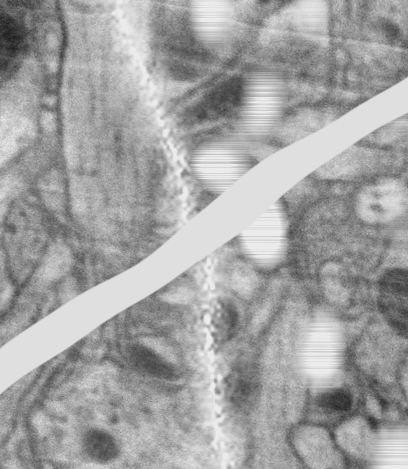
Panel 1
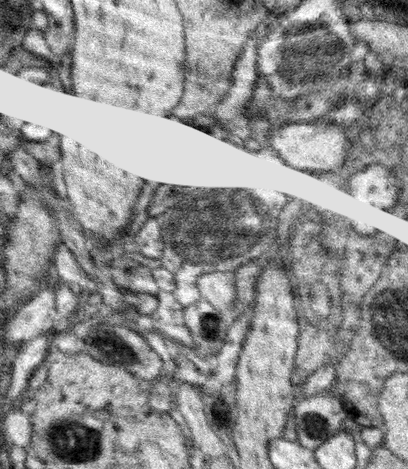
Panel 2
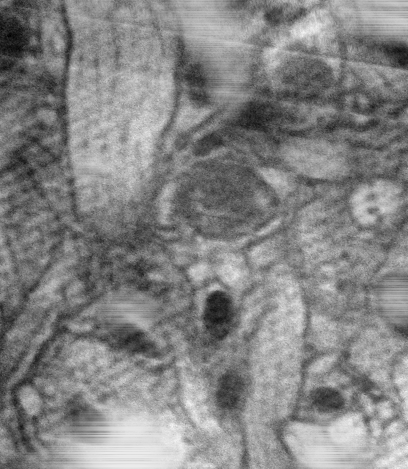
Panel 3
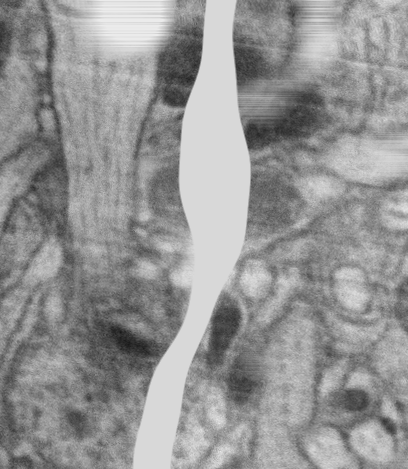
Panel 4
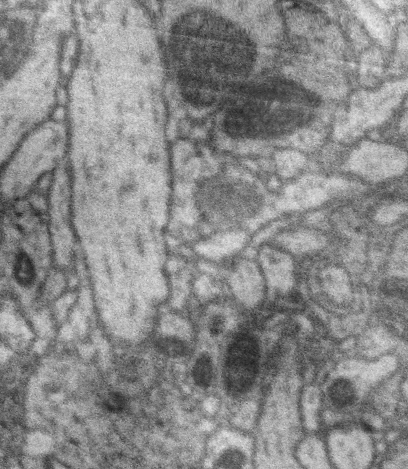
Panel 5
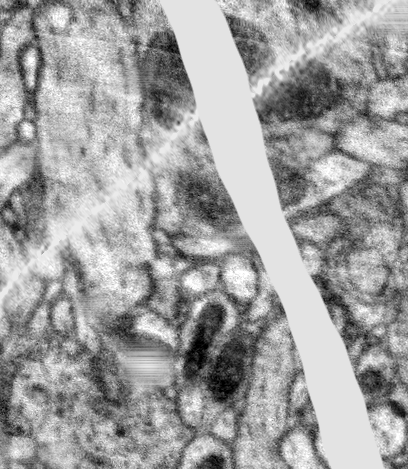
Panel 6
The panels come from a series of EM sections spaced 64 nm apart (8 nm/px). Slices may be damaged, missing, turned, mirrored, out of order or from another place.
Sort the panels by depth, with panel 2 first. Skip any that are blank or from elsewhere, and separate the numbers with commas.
2, 3, 1, 4, 6, 5

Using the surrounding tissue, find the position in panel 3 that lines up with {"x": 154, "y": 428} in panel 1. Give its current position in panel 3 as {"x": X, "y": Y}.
{"x": 144, "y": 408}

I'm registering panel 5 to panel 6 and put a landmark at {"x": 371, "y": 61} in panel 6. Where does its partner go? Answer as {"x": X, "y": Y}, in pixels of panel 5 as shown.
{"x": 344, "y": 76}

